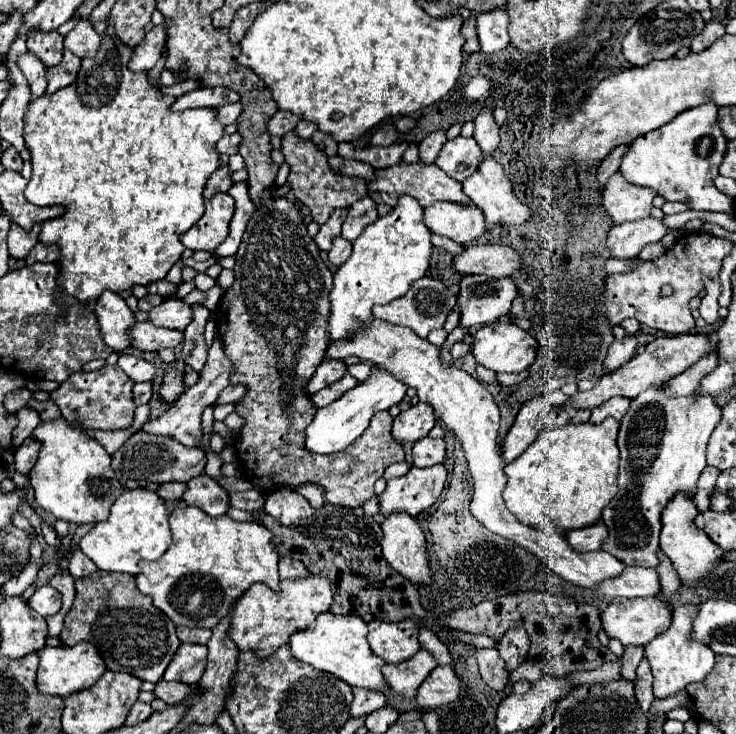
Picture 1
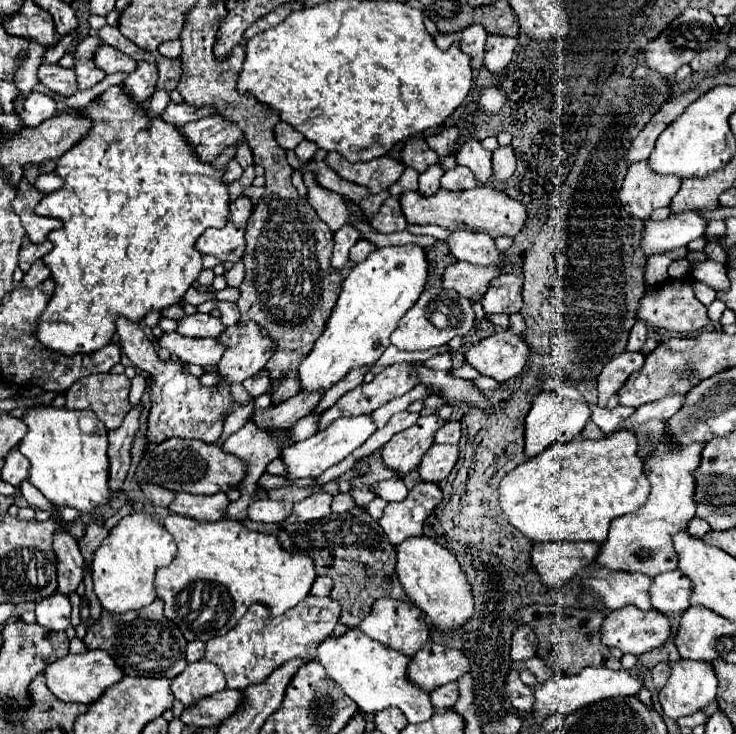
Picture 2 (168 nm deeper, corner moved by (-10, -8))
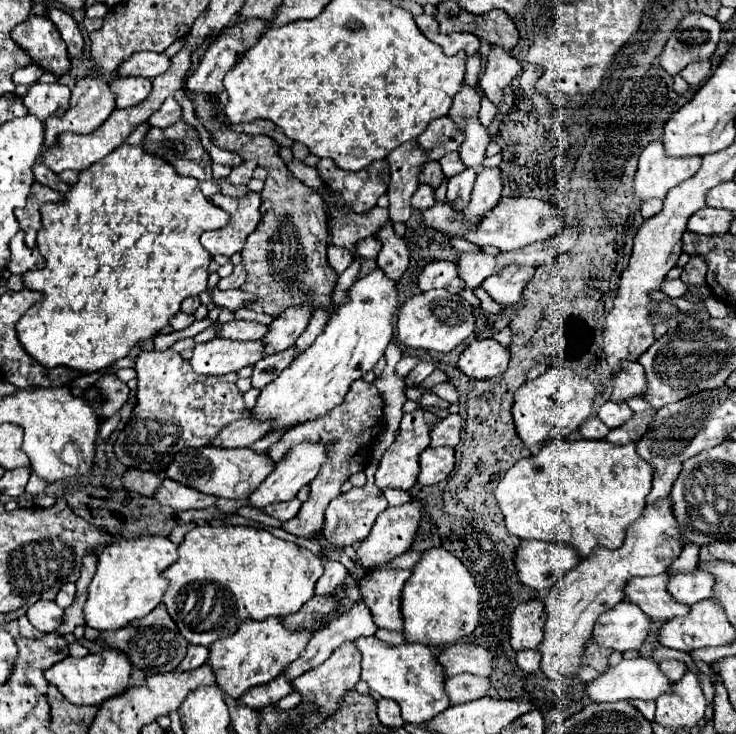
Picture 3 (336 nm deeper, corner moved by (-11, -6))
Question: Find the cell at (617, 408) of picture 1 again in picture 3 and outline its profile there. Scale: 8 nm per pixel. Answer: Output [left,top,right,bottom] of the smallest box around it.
[596,402,632,428]

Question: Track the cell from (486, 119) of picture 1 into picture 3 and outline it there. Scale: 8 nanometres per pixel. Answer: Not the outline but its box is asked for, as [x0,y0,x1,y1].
[464,166,502,222]

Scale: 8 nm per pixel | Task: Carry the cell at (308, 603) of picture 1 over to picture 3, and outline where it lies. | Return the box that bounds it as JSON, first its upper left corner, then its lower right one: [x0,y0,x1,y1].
[206,618,312,698]

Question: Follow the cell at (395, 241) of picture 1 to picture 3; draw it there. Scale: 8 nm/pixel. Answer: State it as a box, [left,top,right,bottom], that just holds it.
[252,266,400,430]

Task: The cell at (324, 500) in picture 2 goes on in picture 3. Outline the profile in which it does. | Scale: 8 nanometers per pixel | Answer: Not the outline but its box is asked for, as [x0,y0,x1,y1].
[268,380,384,536]

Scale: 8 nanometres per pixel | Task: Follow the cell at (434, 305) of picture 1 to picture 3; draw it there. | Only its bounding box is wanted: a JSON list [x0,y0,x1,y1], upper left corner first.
[396,290,474,352]

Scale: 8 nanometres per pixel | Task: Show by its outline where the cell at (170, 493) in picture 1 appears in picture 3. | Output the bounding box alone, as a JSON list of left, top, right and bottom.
[124,470,162,496]

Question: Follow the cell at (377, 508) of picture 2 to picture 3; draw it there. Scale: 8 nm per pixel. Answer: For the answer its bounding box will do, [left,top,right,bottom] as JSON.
[324,482,388,548]

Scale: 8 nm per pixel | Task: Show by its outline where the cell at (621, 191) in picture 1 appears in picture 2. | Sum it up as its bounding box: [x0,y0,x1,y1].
[619,160,679,220]

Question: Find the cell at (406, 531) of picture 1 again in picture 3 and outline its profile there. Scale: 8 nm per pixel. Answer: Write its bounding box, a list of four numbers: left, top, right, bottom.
[402,548,480,646]

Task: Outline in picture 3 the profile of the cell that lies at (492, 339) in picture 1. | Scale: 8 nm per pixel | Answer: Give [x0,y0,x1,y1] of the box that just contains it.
[458,338,510,380]

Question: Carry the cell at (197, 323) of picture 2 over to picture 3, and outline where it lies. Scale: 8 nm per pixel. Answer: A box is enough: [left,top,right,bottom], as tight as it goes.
[218,320,266,340]

